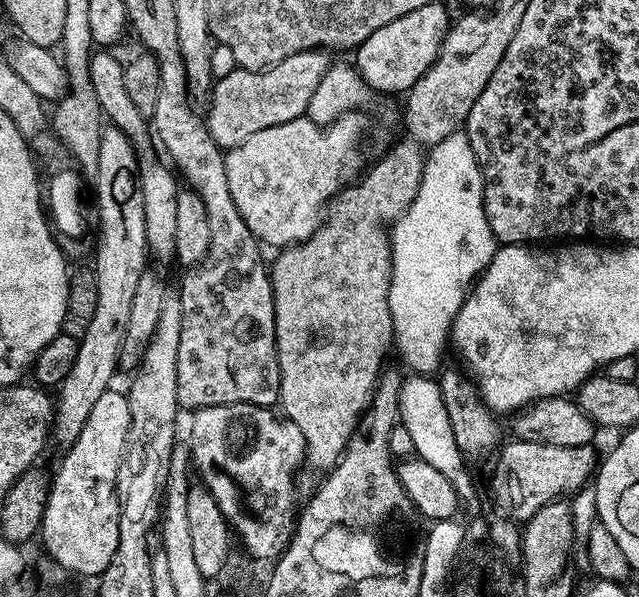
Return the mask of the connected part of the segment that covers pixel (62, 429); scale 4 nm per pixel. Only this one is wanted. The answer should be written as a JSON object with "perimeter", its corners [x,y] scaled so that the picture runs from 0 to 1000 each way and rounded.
{"perimeter":[[[161,209],[153,224],[153,286],[144,293],[147,318],[153,323],[153,420],[147,425],[144,451],[153,464],[153,494],[150,496],[150,523],[144,523],[139,539],[133,541],[135,561],[127,561],[119,590],[119,610],[106,630],[100,630],[97,645],[88,653],[88,678],[81,709],[83,732],[91,732],[99,744],[108,744],[125,730],[125,717],[138,704],[138,690],[150,678],[150,670],[174,652],[178,620],[186,618],[186,593],[196,551],[200,549],[202,516],[207,496],[211,494],[213,476],[221,459],[232,451],[232,420],[228,415],[228,390],[225,389],[225,335],[216,313],[216,253],[210,248],[205,231],[188,221],[178,211]]]}

